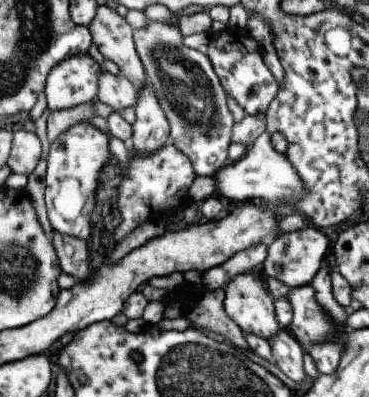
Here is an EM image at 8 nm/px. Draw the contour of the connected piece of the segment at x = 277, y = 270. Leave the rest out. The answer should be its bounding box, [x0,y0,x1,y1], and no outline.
[259,225,329,289]

